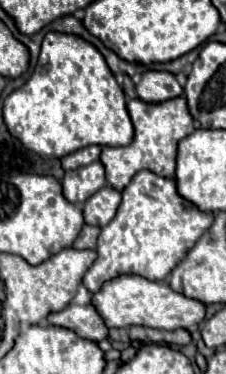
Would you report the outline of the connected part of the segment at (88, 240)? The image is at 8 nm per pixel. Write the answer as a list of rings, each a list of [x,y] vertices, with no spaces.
[[[85,224],[81,228],[81,236],[77,236],[77,240],[73,242],[73,248],[75,250],[93,250],[95,242],[97,242],[97,236],[99,236],[99,228]]]

